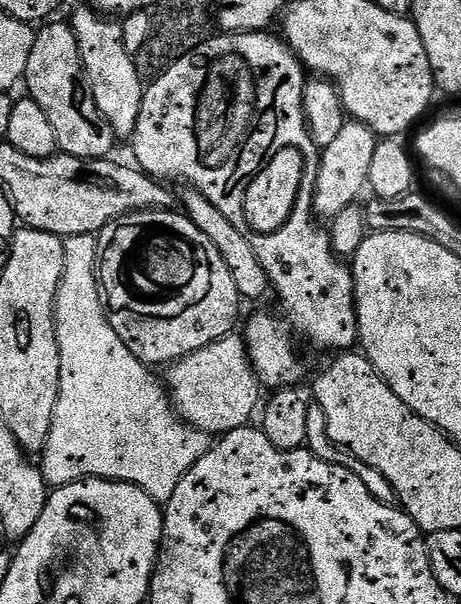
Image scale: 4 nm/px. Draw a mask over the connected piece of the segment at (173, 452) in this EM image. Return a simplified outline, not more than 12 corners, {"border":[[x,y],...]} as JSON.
{"border":[[65,237],[40,467],[159,506],[208,454],[112,330],[98,241]]}

